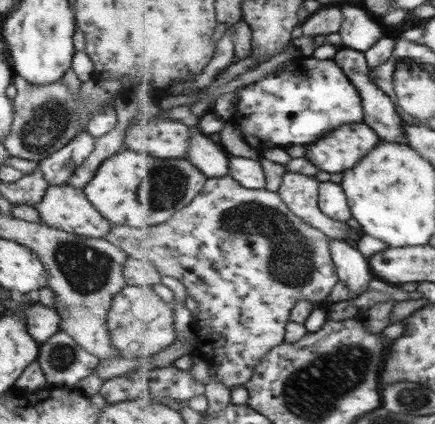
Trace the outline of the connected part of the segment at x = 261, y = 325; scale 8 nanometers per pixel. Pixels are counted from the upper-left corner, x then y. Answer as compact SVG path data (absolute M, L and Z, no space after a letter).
M234 176L211 178L208 184L199 196L193 200L189 207L183 208L178 214L166 223L156 225L155 227L125 227L121 225L112 225L113 228L107 232L104 238L109 242L121 247L127 256L139 260L152 260L159 270L164 274L165 278L173 276L183 283L187 292L199 304L199 312L197 315L196 333L207 340L206 351L212 365L217 366L218 380L221 380L230 390L235 386L244 386L253 380L256 375L256 368L265 360L265 356L275 348L280 347L285 342L285 334L287 334L287 324L292 320L292 312L301 300L311 300L318 305L324 305L329 298L329 294L335 290L335 286L342 282L340 273L337 271L336 260L333 259L332 237L328 233L323 232L320 228L309 224L303 218L297 216L295 212L285 202L280 191L271 191L269 189L255 190L247 188Z

